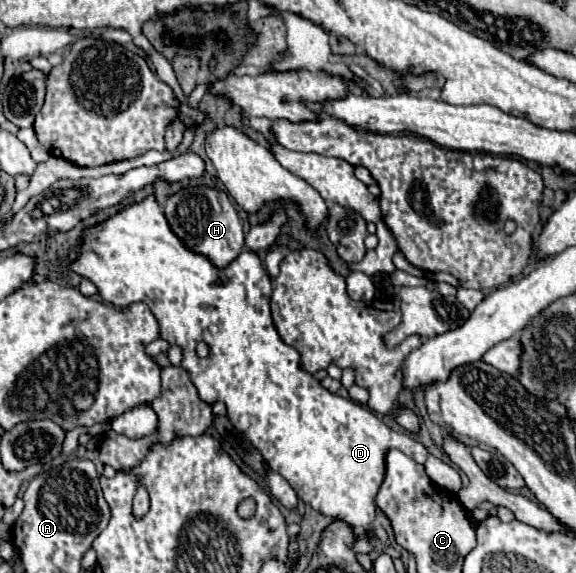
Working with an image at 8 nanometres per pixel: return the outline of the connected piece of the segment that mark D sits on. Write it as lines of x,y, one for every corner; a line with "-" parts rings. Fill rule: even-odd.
154,196
122,210
100,226
88,228
82,238
82,256
72,264
72,270
92,280
98,286
100,296
118,308
126,308
126,302
148,304
160,324
160,338
184,350
182,368
190,374
200,398
208,404
224,402
232,426
246,438
246,442
262,452
268,466
284,476
294,492
314,510
340,518
354,528
368,526
376,518
376,494
386,474
388,450
398,448
414,458
414,462
426,462
428,450
420,440
388,428
374,416
374,412
328,392
308,372
300,370
300,354
282,342
272,322
272,280
262,268
256,252
244,250
228,268
218,270
208,258
190,252
174,236
-
198,342
210,346
208,358
196,356

